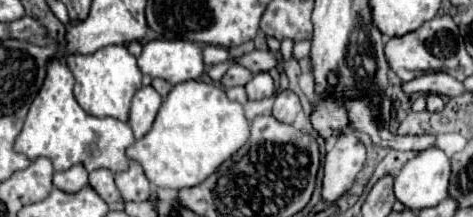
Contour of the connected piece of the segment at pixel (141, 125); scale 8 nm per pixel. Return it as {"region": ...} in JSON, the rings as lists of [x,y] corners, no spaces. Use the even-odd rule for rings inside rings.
{"region":[[[143,86],[131,102],[131,114],[129,114],[129,126],[135,134],[135,138],[143,138],[157,116],[157,110],[161,106],[161,96],[155,92],[153,86]]]}

